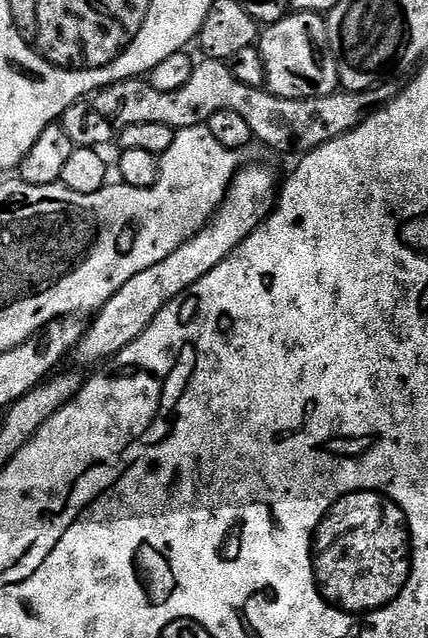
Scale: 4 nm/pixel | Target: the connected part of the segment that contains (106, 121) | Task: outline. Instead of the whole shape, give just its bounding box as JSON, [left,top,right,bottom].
[61,58,397,154]

